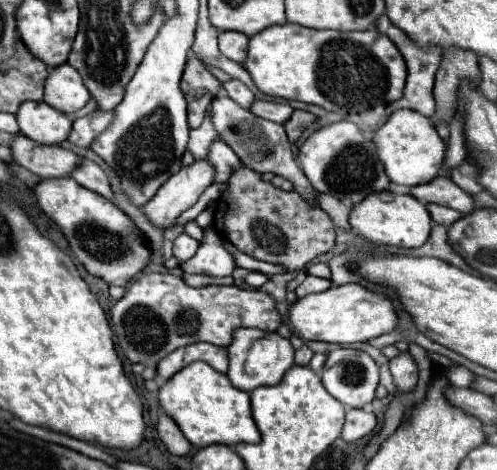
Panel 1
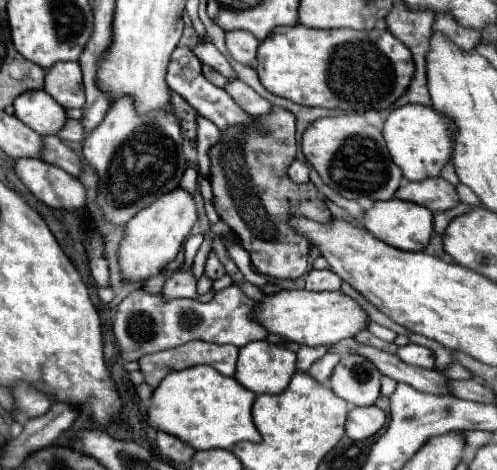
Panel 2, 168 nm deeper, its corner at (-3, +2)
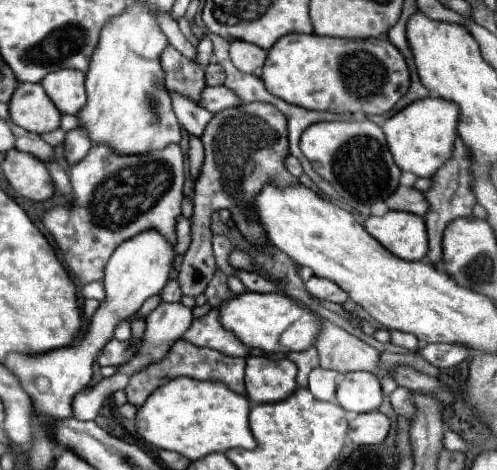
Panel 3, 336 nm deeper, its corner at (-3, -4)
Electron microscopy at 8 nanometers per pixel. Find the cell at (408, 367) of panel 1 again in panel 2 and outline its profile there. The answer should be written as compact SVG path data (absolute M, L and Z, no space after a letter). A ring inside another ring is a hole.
M404 345L404 347L398 347L396 351L396 357L408 365L416 365L416 367L424 367L424 369L430 369L434 367L434 355L428 347L420 347L420 345Z

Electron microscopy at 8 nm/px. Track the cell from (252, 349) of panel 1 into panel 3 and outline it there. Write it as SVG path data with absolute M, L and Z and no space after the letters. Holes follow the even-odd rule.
M248 357L246 391L252 403L274 403L288 399L296 391L298 367L290 359L272 361L266 357Z

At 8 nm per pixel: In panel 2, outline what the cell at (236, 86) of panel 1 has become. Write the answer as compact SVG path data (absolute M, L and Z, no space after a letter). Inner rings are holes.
M198 43L198 45L194 47L194 53L196 53L196 57L198 57L202 63L206 63L206 65L210 65L212 69L216 69L218 73L222 73L228 81L238 79L238 77L236 77L236 71L234 71L232 65L228 63L228 59L226 59L212 43Z

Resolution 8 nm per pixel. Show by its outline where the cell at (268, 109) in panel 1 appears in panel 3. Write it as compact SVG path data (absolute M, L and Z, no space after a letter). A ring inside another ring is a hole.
M218 85L218 87L204 87L204 91L200 93L198 105L208 109L210 113L218 113L228 107L240 105L240 99L236 99L236 95L232 95L232 91L228 91L228 87Z

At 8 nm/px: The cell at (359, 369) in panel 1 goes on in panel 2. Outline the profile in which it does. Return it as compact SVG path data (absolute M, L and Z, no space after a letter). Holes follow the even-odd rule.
M346 353L336 365L330 385L346 403L356 406L374 405L380 395L380 371L362 355Z

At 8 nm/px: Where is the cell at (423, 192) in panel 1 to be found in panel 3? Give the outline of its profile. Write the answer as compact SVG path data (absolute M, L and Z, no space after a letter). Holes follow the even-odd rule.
M400 185L386 199L386 205L390 211L406 211L406 213L414 213L414 215L424 215L428 209L424 195L412 187L404 187L404 185Z

